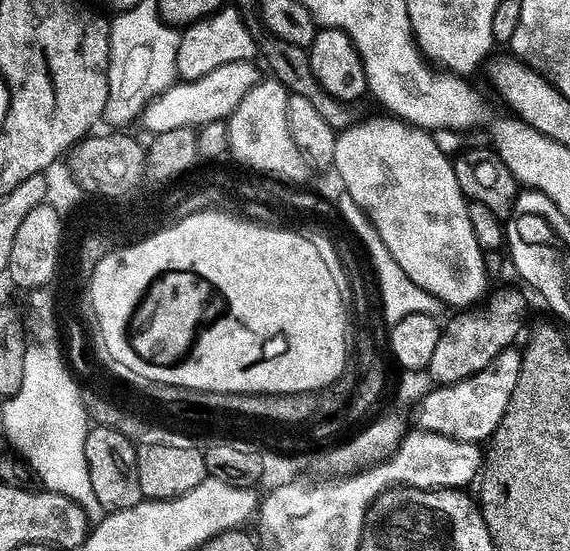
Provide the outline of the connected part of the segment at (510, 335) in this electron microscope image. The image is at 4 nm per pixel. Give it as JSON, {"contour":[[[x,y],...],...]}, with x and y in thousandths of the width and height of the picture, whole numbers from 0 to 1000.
{"contour":[[[868,528],[861,530],[846,561],[802,570],[807,574],[788,593],[784,588],[777,595],[768,633],[761,633],[761,655],[754,655],[747,675],[749,686],[760,688],[760,697],[793,702],[830,686],[900,628],[898,621],[911,612],[912,599],[919,593],[926,550],[912,528]]]}

